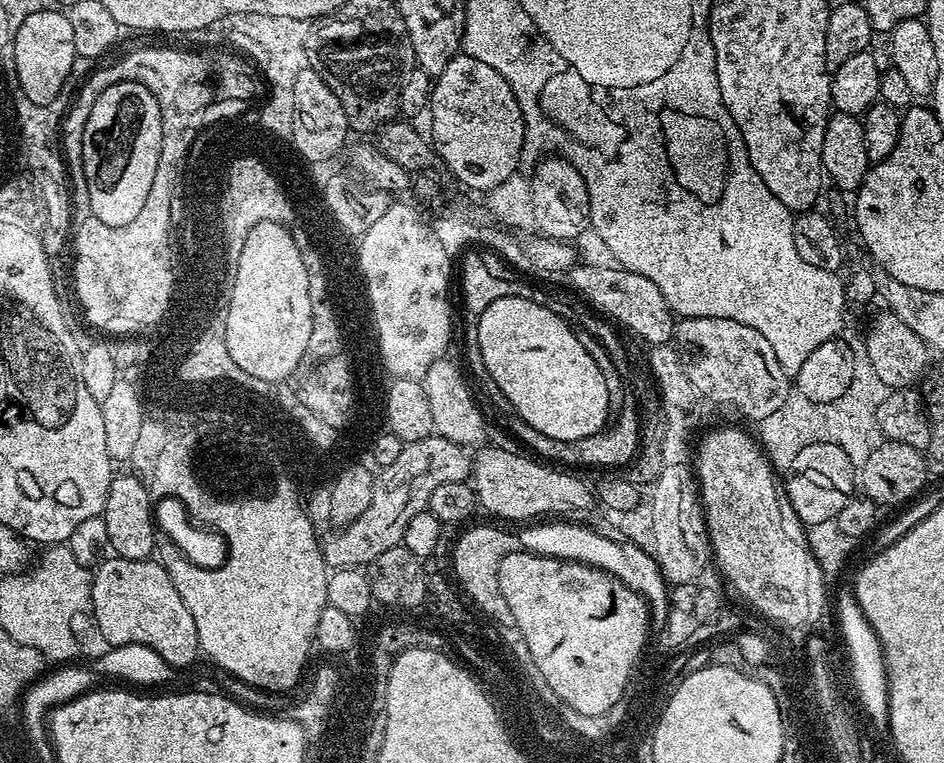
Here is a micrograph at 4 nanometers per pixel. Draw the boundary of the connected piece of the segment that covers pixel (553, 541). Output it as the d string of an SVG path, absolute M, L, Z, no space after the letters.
M536 522L531 526L524 526L518 532L518 544L523 551L532 552L535 556L549 556L555 560L574 560L577 564L589 564L591 568L597 568L603 572L613 572L619 579L627 582L638 594L644 592L644 582L642 574L644 572L661 572L660 565L651 555L647 556L645 549L637 544L611 540L608 536L603 536L600 532L595 532L592 528L583 528L580 524L560 524L564 522Z

